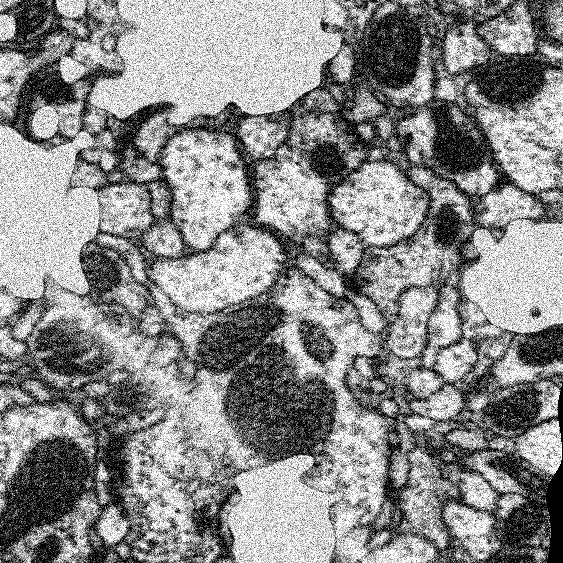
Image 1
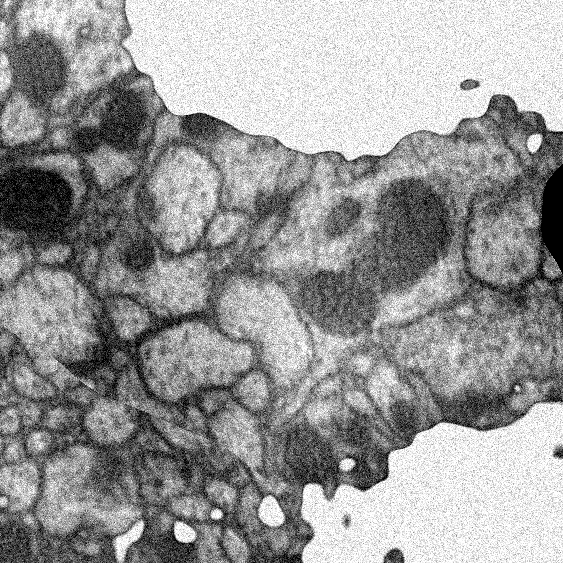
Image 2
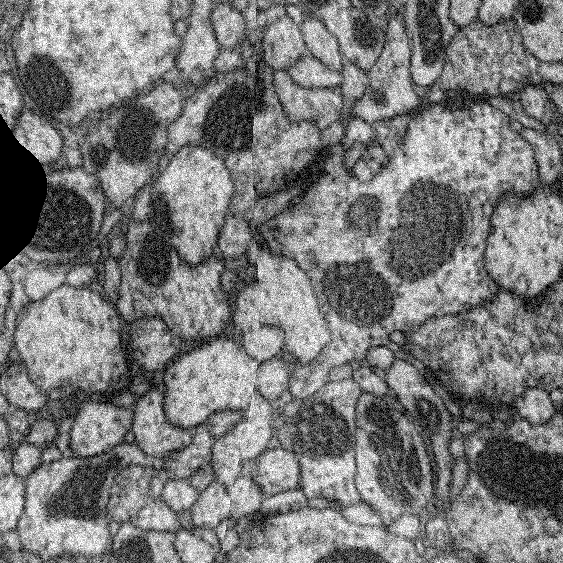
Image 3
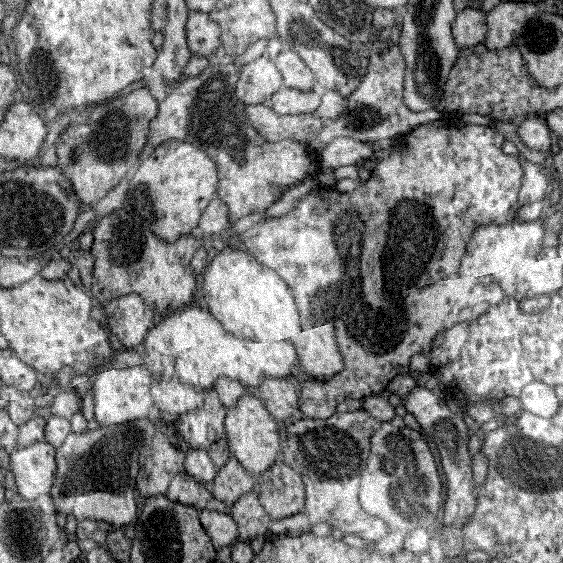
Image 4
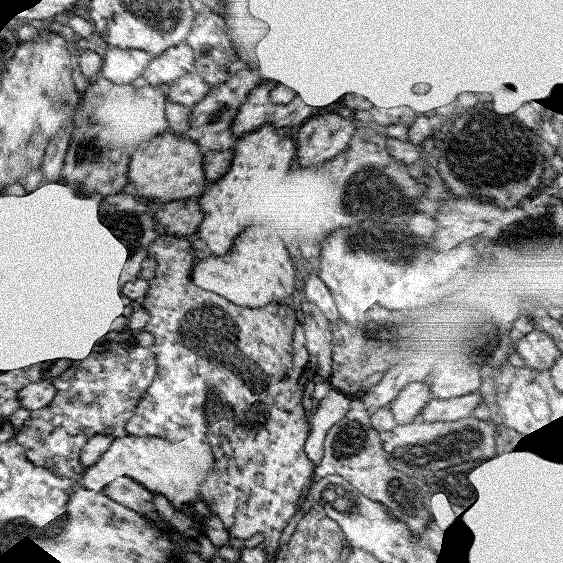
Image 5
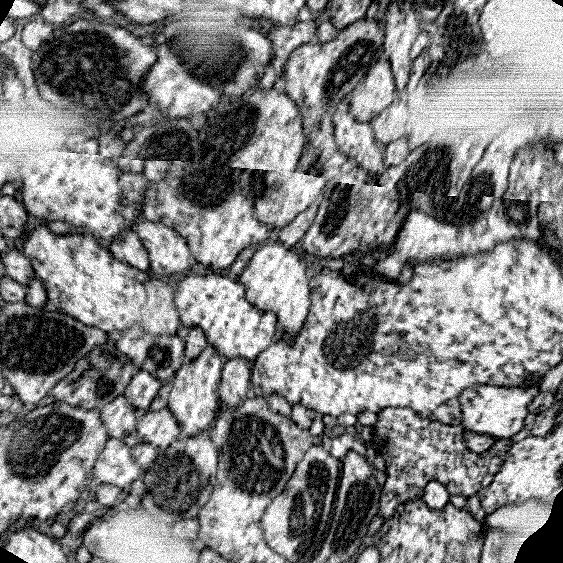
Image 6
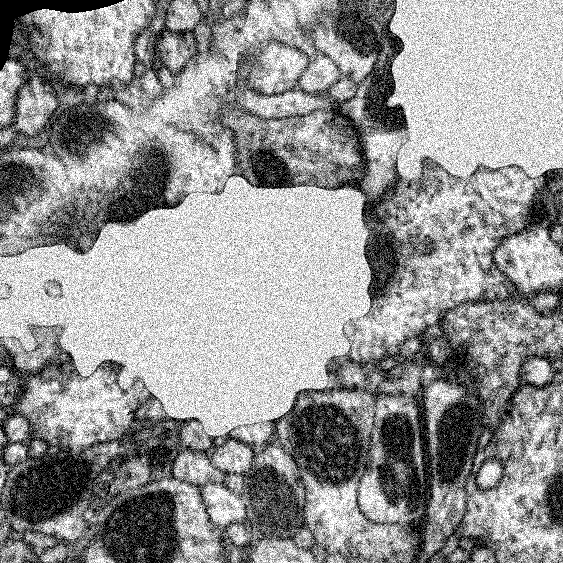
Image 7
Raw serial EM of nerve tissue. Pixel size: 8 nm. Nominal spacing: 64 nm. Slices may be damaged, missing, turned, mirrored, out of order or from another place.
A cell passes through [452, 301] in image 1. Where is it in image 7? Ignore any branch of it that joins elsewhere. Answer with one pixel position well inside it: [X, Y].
[322, 74]

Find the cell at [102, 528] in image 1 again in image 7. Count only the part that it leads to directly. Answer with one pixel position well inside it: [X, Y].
[536, 371]

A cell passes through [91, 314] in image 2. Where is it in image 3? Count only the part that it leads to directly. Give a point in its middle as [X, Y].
[72, 340]

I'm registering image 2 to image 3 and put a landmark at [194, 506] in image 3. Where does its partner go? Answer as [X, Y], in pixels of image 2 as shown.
[236, 503]

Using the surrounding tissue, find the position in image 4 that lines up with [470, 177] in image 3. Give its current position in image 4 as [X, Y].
[454, 194]

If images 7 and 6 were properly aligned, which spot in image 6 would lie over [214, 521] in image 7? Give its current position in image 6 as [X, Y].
[94, 473]

